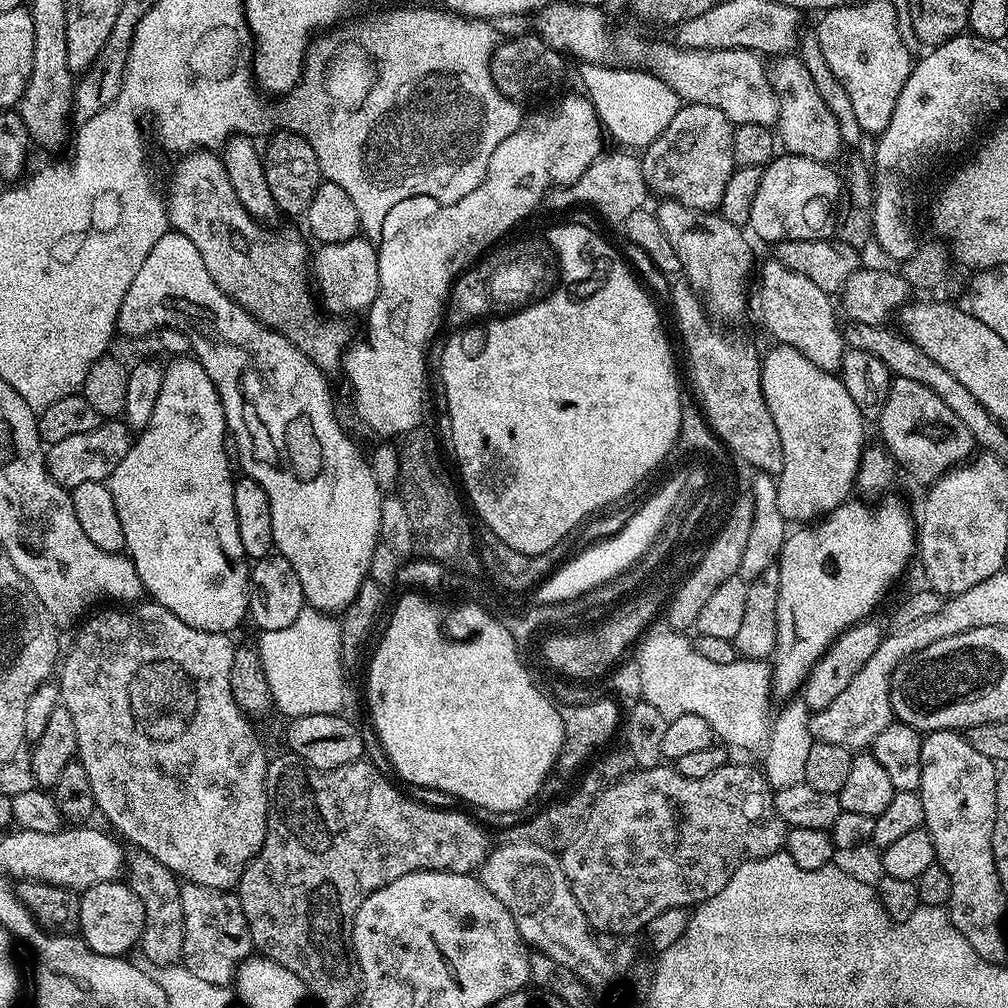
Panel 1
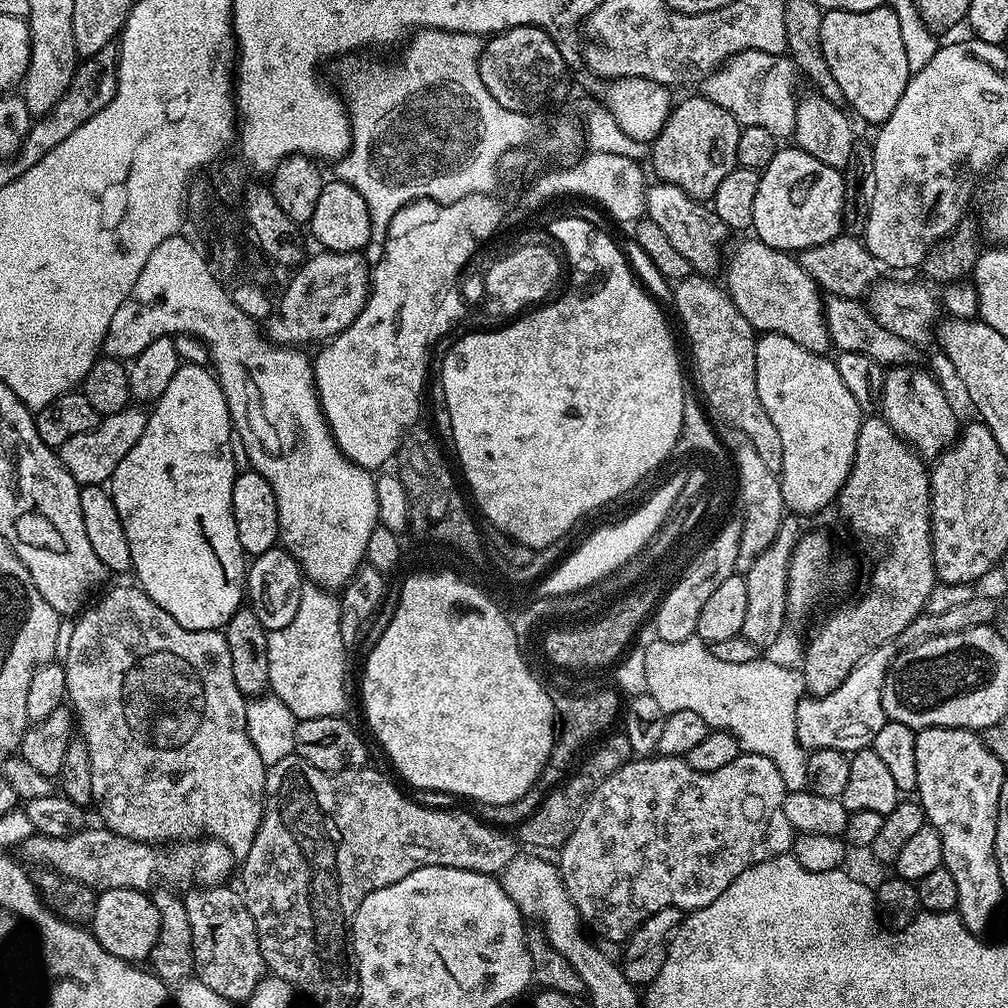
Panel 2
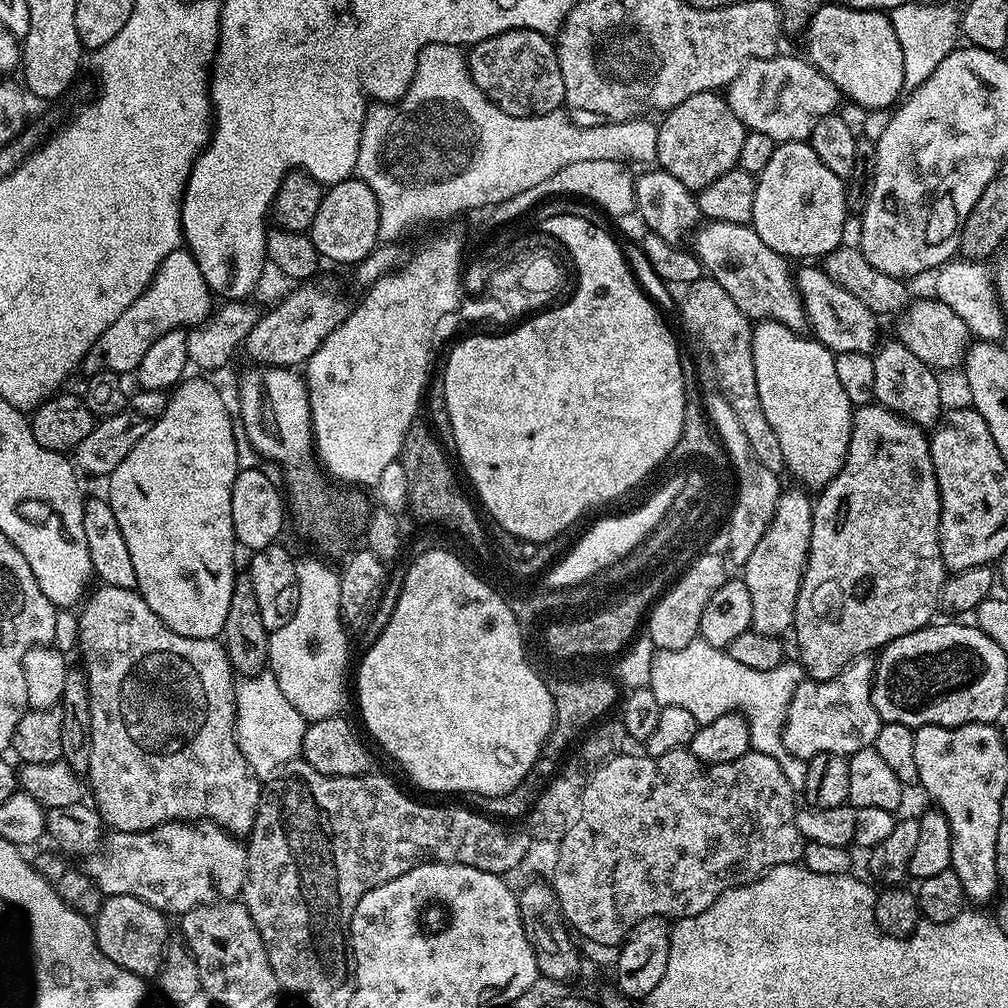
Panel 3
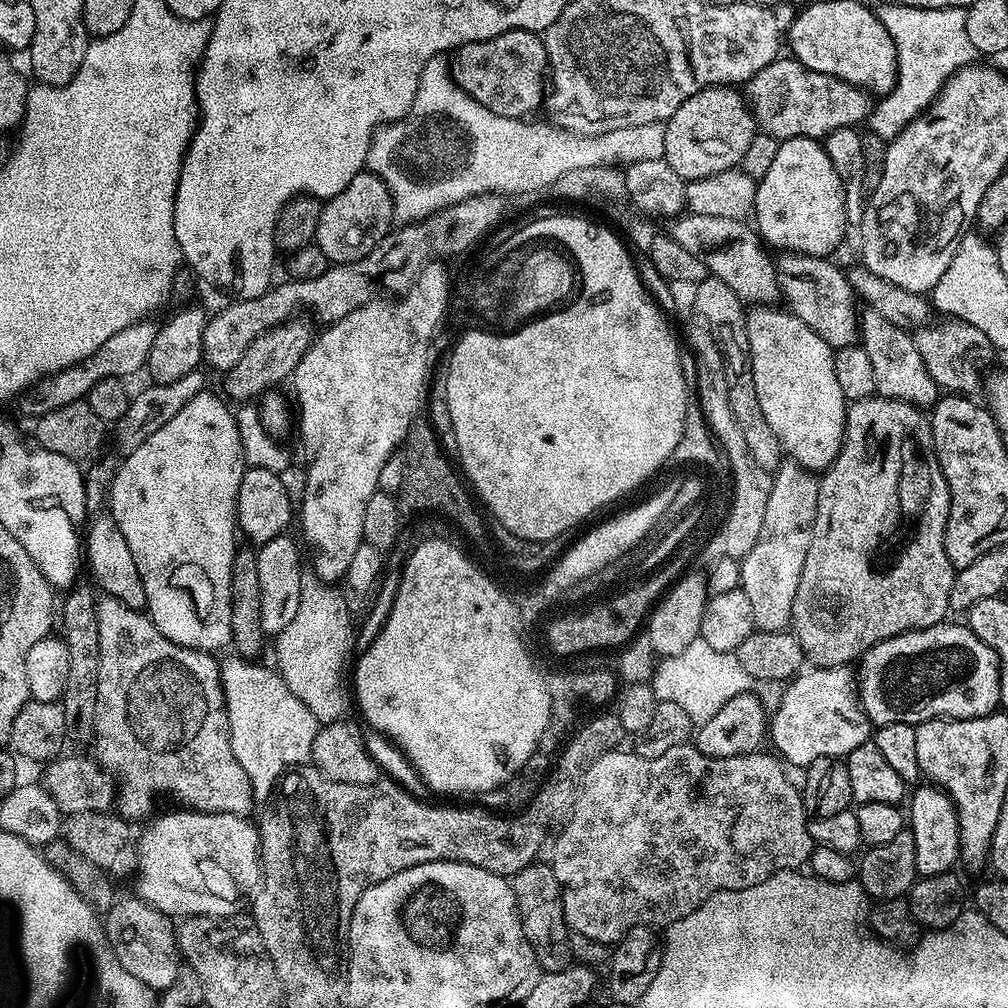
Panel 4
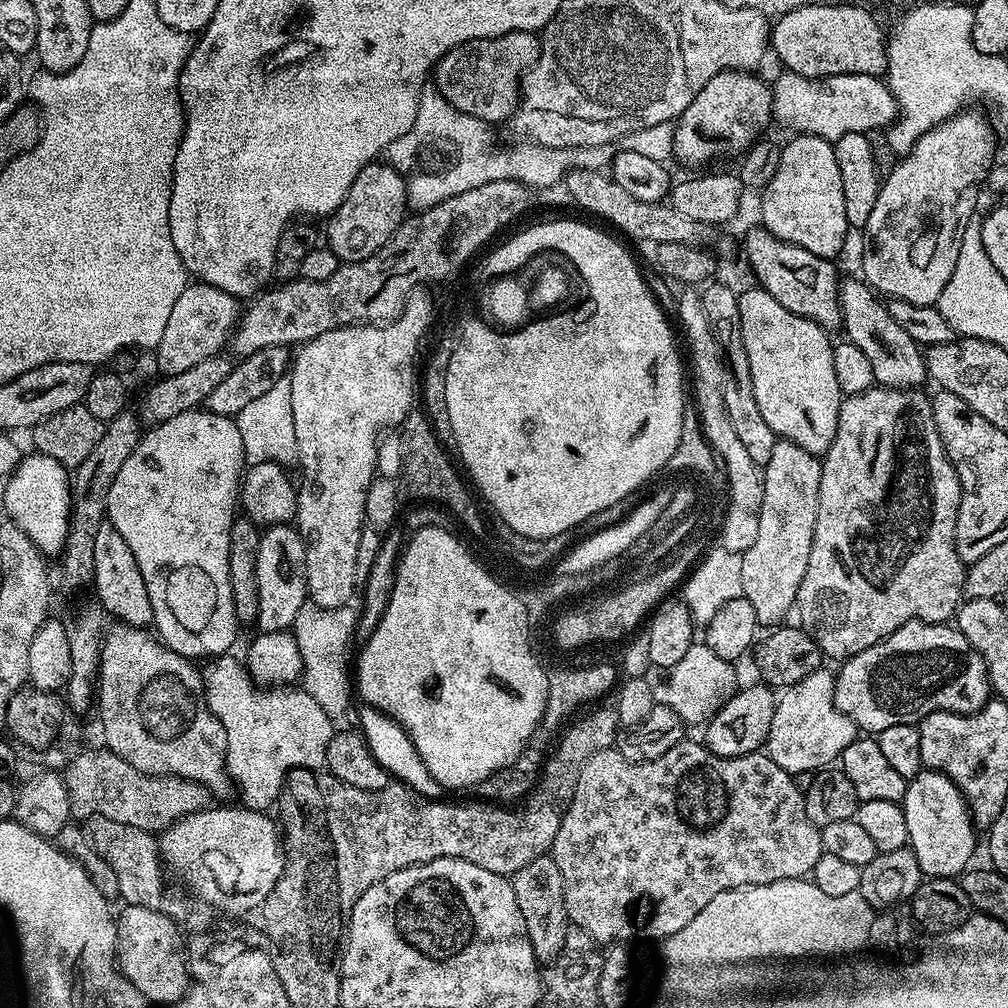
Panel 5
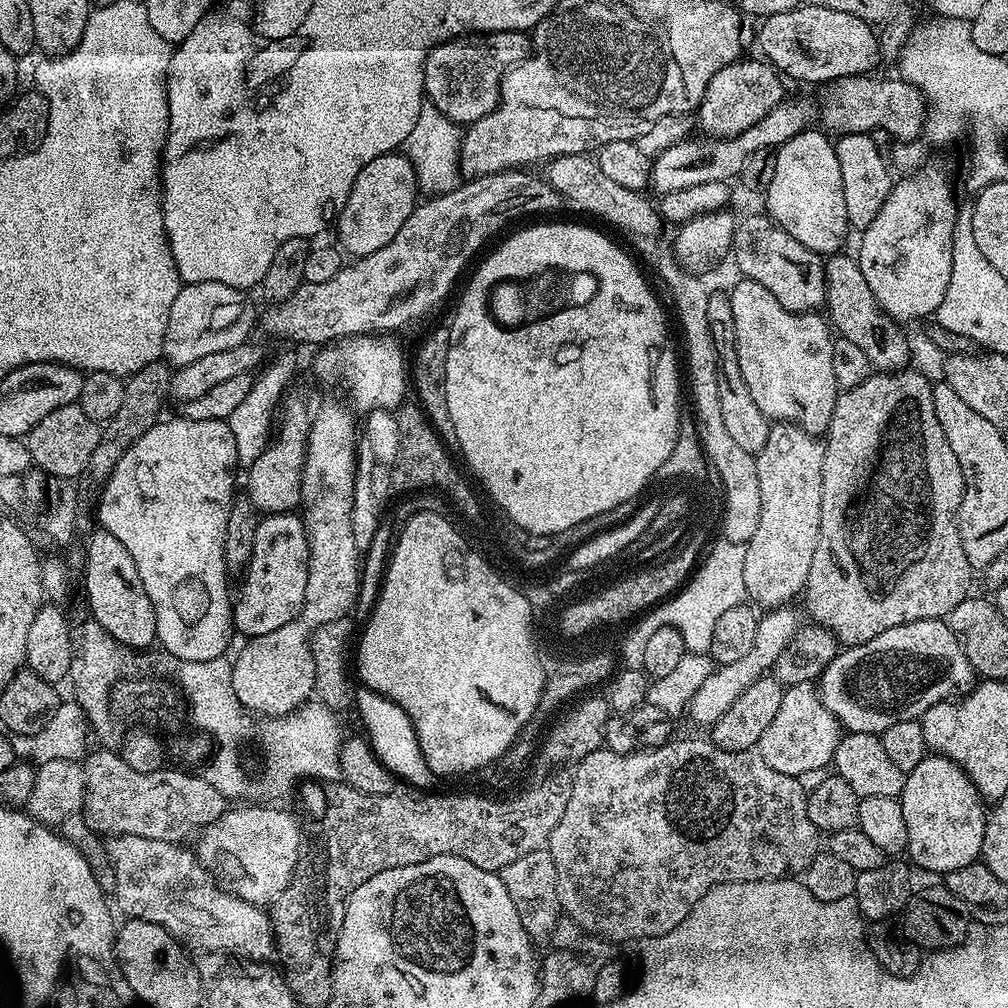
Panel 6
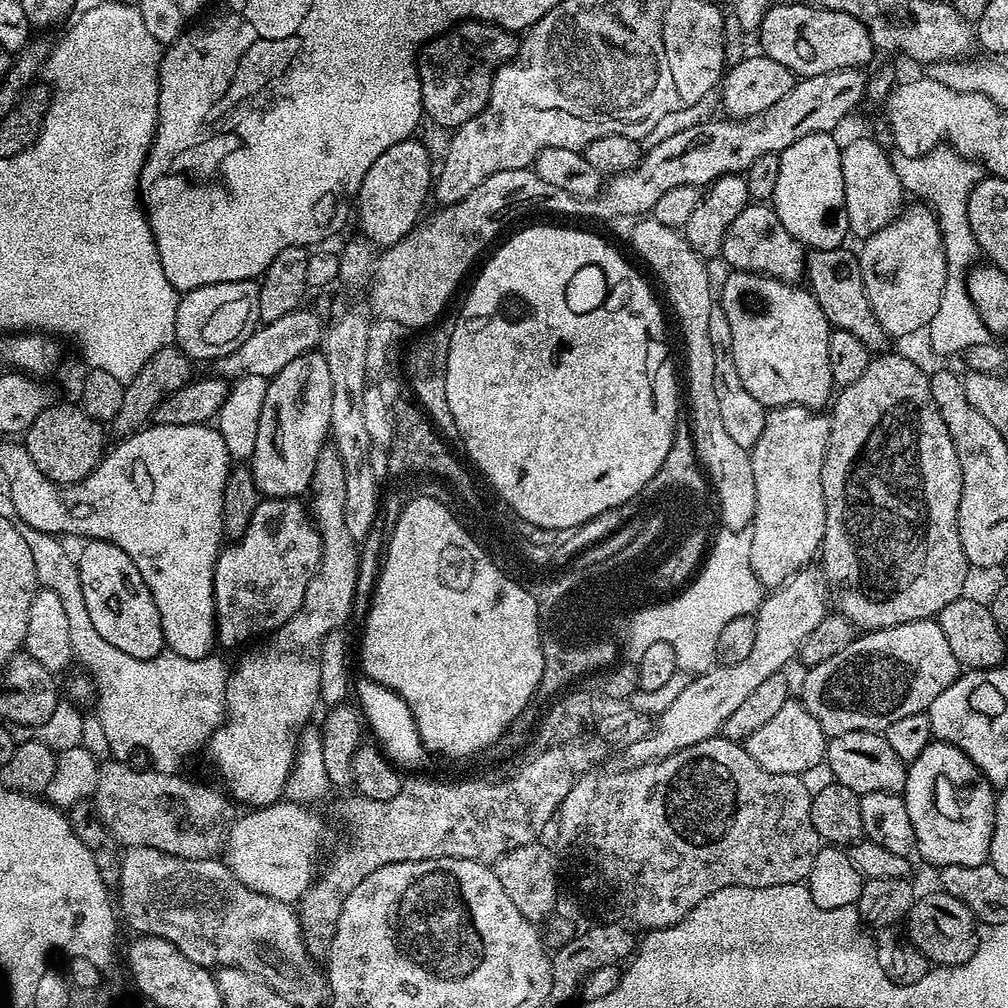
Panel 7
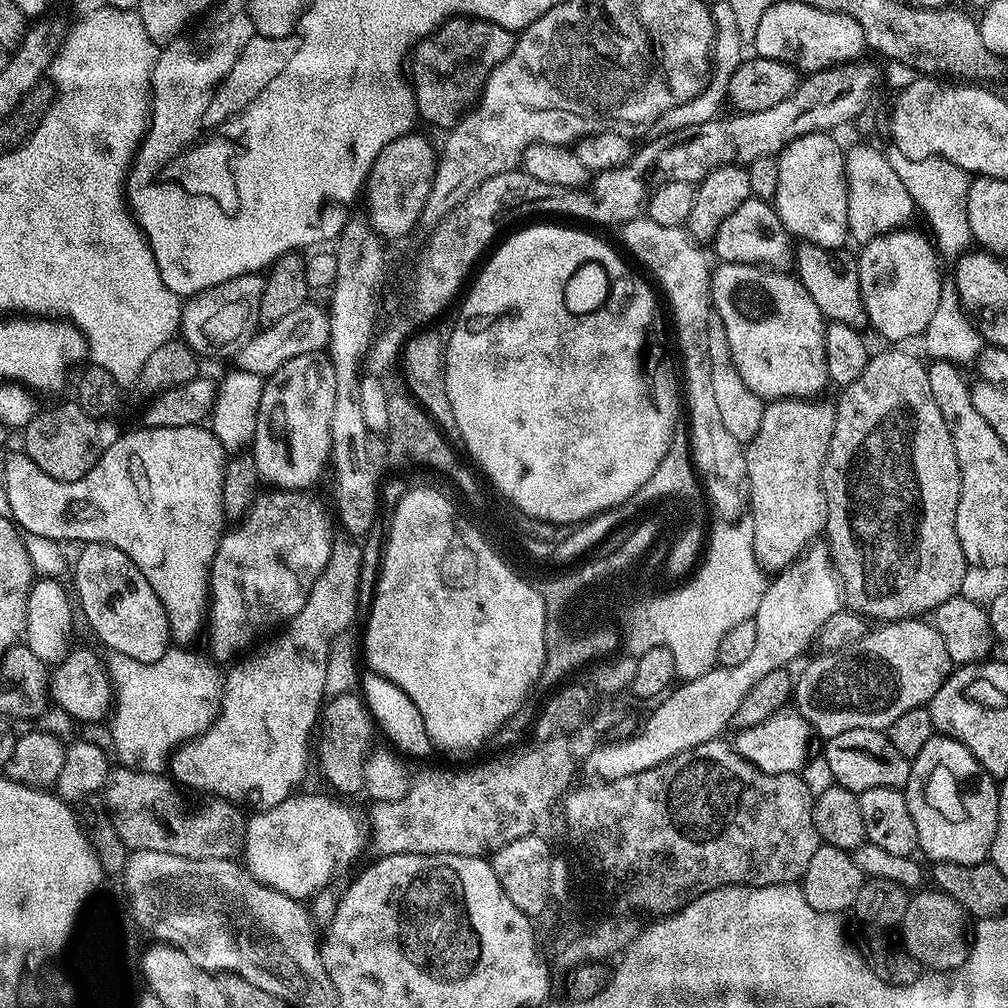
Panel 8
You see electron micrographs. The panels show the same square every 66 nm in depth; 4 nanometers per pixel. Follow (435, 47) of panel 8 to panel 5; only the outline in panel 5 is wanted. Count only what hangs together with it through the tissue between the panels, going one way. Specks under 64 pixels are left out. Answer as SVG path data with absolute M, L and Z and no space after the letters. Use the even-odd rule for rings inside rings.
M500 36L462 42L451 48L436 64L435 91L441 92L446 102L462 110L462 114L470 114L489 126L497 126L503 120L504 123L511 121L520 102L520 81L524 78L520 68L512 64L512 56L520 56L520 52L528 56L528 65L534 67L536 63L532 56L540 56L540 37L532 40L532 44L528 44L528 40L520 40L520 44L512 44L512 48L500 48ZM504 60L508 60L508 68L504 68Z

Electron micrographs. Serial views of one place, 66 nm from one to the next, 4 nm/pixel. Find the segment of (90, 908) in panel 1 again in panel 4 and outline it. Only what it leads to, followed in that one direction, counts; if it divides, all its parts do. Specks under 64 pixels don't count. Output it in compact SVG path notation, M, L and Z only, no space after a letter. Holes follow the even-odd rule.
M117 899L112 909L103 917L102 931L108 935L110 946L118 962L122 962L124 972L150 986L153 993L160 994L179 978L182 971L178 932L173 921L163 912L144 900L131 899Z

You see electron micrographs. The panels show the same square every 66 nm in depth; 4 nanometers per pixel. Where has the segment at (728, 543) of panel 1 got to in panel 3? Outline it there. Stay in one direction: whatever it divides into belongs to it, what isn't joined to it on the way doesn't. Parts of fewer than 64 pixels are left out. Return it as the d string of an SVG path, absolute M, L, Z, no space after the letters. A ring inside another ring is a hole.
M703 554L696 557L681 573L678 579L653 603L646 616L647 643L656 650L682 650L682 646L690 646L690 642L700 635L702 610L706 610L706 602L710 602L710 594L718 590L726 579L724 573L726 560L720 554Z

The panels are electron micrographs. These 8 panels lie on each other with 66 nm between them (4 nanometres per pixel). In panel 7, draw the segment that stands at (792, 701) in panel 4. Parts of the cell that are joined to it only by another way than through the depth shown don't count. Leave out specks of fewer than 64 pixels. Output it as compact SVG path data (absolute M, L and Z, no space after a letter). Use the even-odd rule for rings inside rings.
M796 698L786 701L781 708L779 705L770 722L754 730L754 734L743 741L743 746L762 770L770 770L774 774L799 774L815 769L819 765L816 763L819 760L821 763L826 756L826 737L822 726L818 726L814 714L810 714L810 710L806 710Z

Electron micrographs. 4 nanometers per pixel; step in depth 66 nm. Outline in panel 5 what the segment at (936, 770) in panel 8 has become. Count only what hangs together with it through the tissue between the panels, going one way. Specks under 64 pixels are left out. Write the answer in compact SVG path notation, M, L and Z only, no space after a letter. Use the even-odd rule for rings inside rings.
M921 770L917 776L911 777L902 807L909 833L908 847L912 849L914 858L918 858L918 866L925 877L956 878L973 863L978 829L972 823L966 798L949 776Z

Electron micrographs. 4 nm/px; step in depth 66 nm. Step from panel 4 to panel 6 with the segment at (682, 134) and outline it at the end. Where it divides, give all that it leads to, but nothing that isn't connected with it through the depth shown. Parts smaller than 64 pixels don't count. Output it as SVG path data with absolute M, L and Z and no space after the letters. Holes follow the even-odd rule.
M741 58L722 66L722 70L710 78L710 86L706 86L704 100L698 109L699 131L709 136L737 136L742 130L750 130L750 126L762 122L762 118L785 99L783 82L781 73L763 58Z

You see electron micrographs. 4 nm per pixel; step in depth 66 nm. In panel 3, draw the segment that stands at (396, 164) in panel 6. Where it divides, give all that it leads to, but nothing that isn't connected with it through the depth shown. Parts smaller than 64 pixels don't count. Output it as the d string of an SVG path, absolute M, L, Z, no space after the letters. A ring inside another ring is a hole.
M349 178L331 185L322 198L322 206L318 206L318 214L314 218L310 235L318 254L325 261L333 260L336 264L361 264L367 256L378 247L378 198L366 181Z

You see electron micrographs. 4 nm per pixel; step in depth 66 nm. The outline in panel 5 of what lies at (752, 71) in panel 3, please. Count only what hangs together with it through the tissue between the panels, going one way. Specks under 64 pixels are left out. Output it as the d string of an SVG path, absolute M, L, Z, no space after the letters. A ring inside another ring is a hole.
M781 71L772 90L772 119L789 128L789 133L817 136L835 141L842 134L868 133L875 128L887 129L898 115L894 94L881 77L870 74L834 74L833 76L803 76Z

